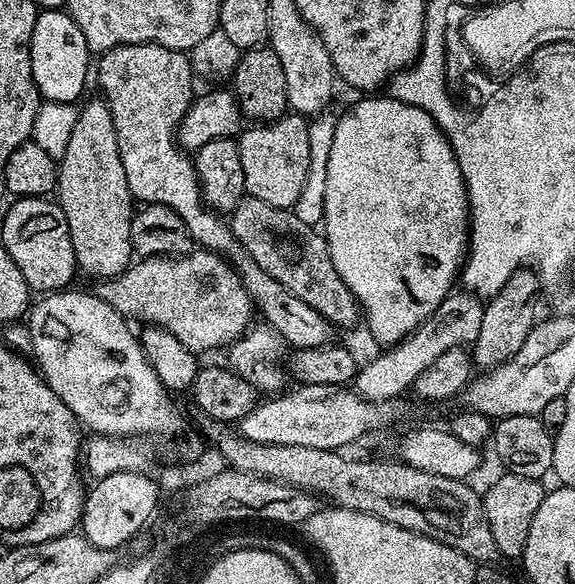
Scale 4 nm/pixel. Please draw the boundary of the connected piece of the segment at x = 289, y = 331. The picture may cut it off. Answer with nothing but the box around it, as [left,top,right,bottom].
[97,43,333,351]

